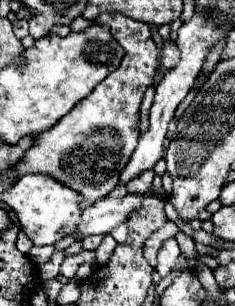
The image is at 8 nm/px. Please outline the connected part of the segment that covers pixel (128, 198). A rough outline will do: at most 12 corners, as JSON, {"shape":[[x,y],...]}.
{"shape":[[145,195],[103,197],[83,211],[81,237],[111,233],[143,207]]}

